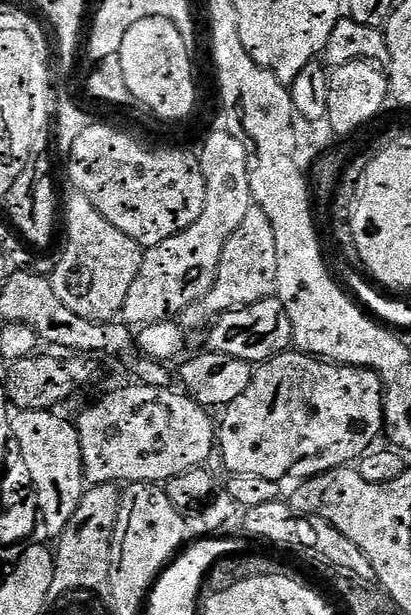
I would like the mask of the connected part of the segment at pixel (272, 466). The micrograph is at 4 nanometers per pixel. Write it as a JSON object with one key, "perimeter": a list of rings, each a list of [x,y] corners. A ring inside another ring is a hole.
{"perimeter":[[[298,351],[280,353],[252,376],[251,386],[241,399],[226,406],[223,425],[221,421],[217,429],[218,456],[223,456],[229,472],[260,477],[263,481],[283,481],[288,477],[291,483],[302,483],[330,469],[350,466],[384,432],[383,381],[384,378],[372,369],[336,365]]]}

